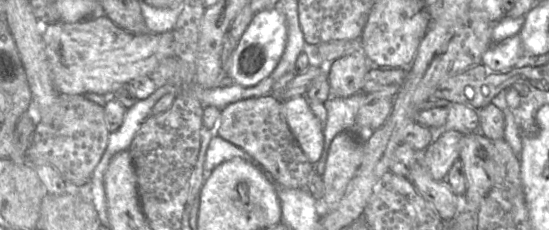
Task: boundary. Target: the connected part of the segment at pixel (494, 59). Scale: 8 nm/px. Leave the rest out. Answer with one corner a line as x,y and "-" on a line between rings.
514,35
491,44
483,55
482,63
491,71
502,72
516,67
527,56
520,36

